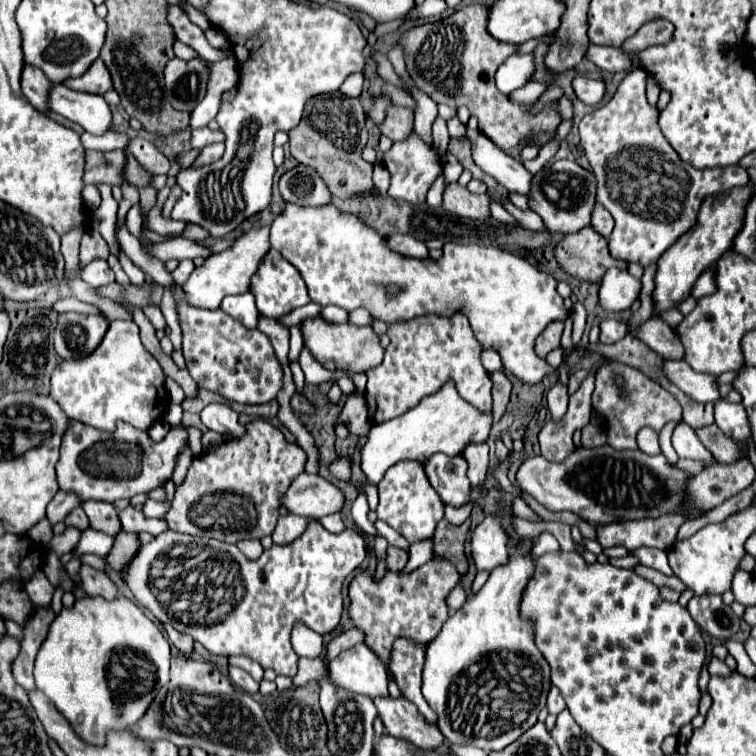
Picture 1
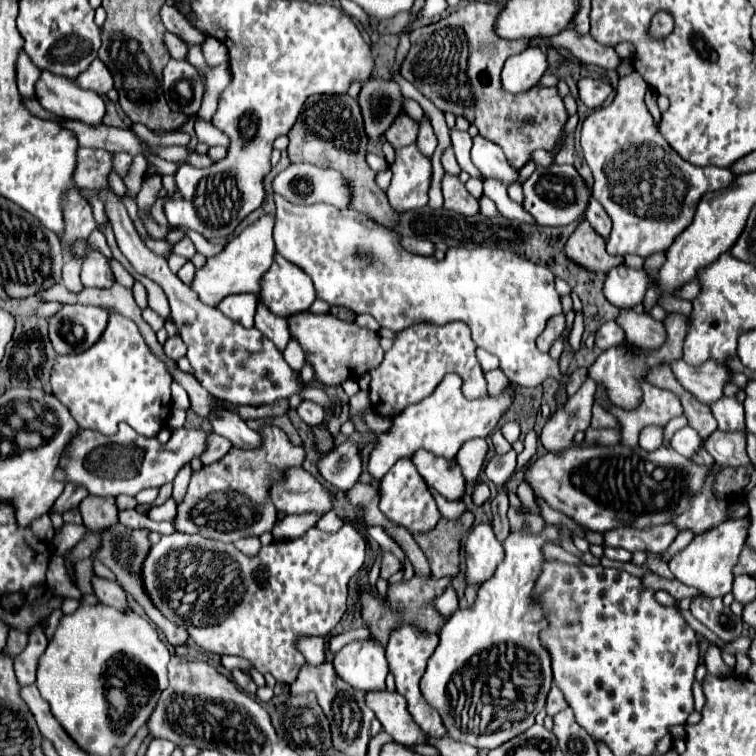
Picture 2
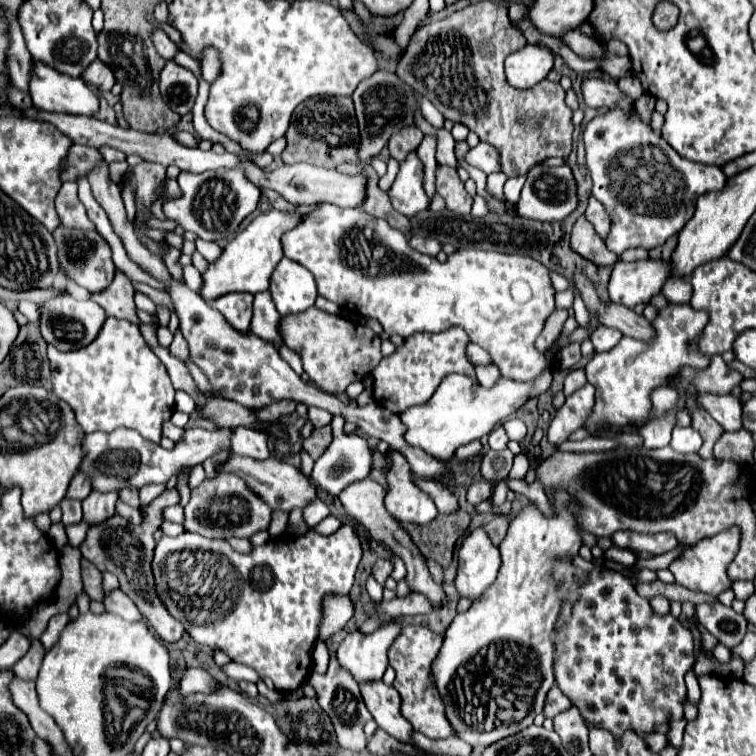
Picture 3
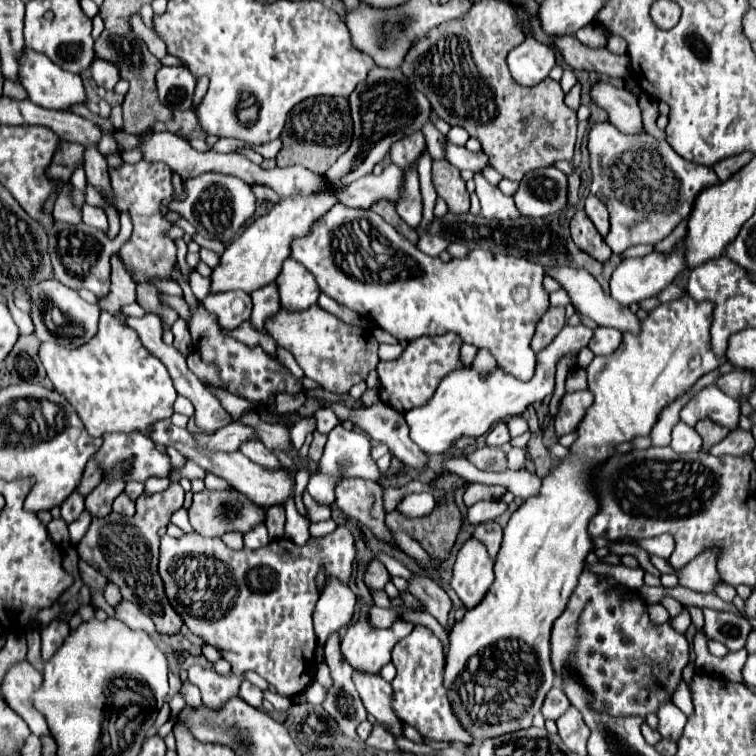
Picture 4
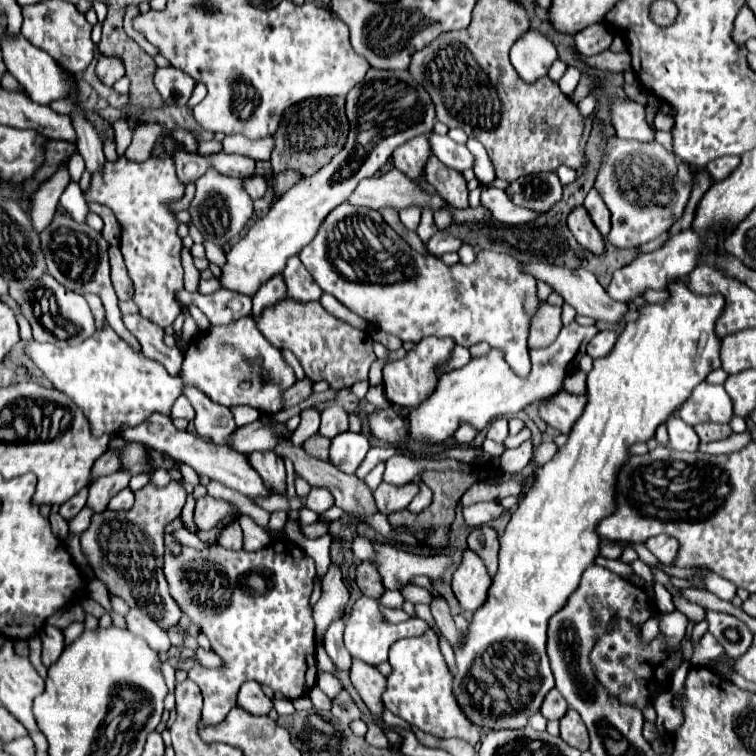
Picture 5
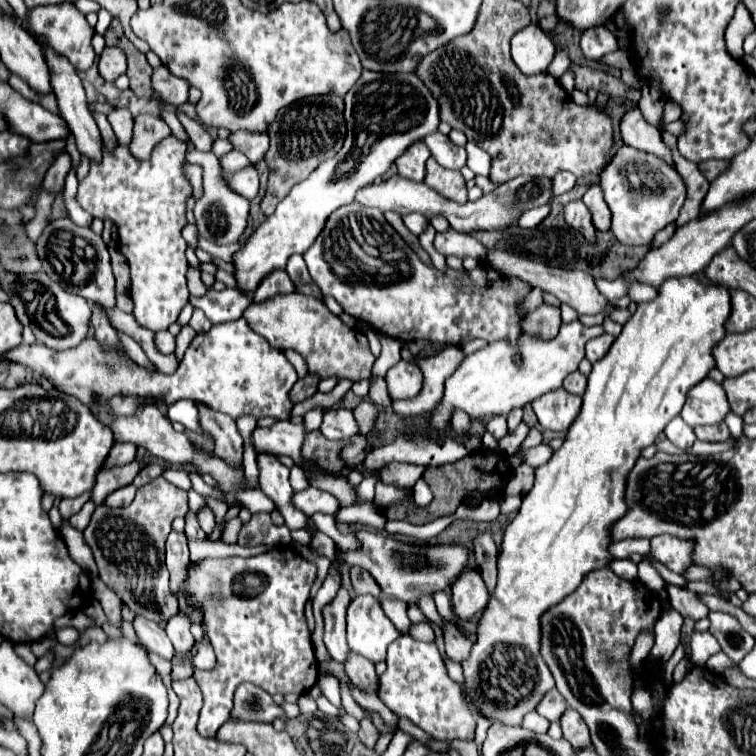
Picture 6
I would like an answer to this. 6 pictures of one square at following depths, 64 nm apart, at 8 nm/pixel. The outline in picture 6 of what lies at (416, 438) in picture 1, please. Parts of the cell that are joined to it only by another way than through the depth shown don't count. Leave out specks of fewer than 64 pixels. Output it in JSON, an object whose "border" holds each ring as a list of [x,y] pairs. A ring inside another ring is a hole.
{"border":[[[578,320],[570,324],[562,324],[560,332],[554,340],[542,342],[540,338],[528,338],[526,334],[520,338],[516,348],[510,348],[504,342],[492,342],[486,348],[466,356],[466,360],[458,366],[458,370],[446,378],[444,396],[438,406],[428,414],[428,426],[434,432],[446,432],[450,428],[454,410],[464,410],[472,420],[482,420],[486,416],[510,414],[514,408],[524,408],[546,392],[558,390],[562,380],[578,370],[580,358],[584,358],[584,346],[590,338],[600,336],[602,326],[582,326]],[[514,354],[522,354],[522,366],[512,362]]]}

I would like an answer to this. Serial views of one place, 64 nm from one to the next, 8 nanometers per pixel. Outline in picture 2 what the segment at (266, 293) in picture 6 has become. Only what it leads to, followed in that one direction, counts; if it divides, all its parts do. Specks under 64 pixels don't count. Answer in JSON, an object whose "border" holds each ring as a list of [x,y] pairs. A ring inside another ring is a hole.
{"border":[[[258,304],[258,312],[256,312],[256,320],[254,320],[254,328],[258,328],[268,340],[274,342],[274,346],[284,352],[288,340],[290,340],[290,330],[288,330],[288,322],[280,316],[274,316],[272,312],[268,312],[264,308],[264,304]]]}

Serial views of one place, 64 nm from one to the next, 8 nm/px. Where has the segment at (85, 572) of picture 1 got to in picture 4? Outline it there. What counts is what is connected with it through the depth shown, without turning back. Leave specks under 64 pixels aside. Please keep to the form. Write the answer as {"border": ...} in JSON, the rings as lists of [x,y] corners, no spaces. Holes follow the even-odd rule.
{"border":[[[122,598],[120,604],[118,604],[114,610],[116,610],[116,618],[122,620],[124,624],[128,624],[130,628],[144,630],[144,632],[148,632],[150,636],[156,634],[152,620],[150,620],[150,618],[136,606],[136,604],[132,604],[130,600],[124,600],[124,598]]]}

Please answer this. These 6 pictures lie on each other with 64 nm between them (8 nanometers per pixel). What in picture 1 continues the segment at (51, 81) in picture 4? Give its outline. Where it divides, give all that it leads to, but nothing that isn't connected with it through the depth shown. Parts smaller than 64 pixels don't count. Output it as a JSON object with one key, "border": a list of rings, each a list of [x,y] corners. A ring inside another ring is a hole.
{"border":[[[54,84],[48,102],[52,112],[62,114],[72,122],[78,122],[90,134],[104,134],[112,130],[112,110],[98,94],[74,92],[62,88],[62,84]]]}

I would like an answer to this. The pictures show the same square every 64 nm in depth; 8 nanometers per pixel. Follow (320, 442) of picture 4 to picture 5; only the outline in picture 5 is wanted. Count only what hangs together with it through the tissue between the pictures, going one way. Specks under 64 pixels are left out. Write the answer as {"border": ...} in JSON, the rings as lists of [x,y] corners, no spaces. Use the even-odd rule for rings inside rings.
{"border":[[[314,434],[312,438],[306,440],[304,450],[306,450],[310,456],[318,458],[318,460],[328,460],[328,446],[330,446],[330,440],[328,440],[328,438],[324,438],[324,436],[320,436],[320,434]]]}

